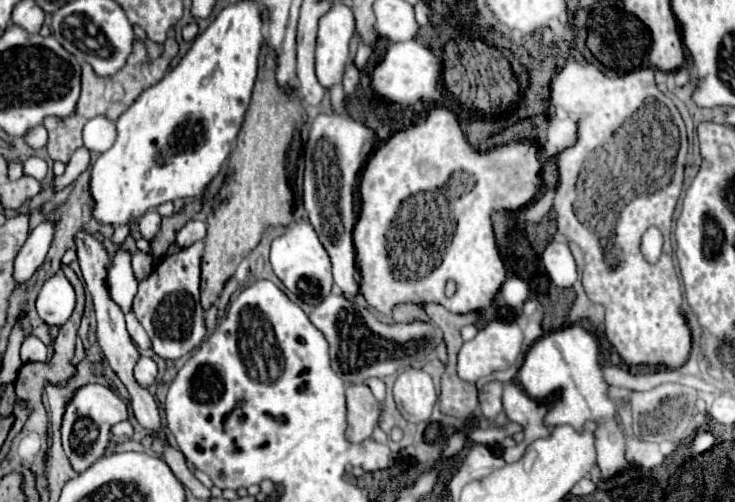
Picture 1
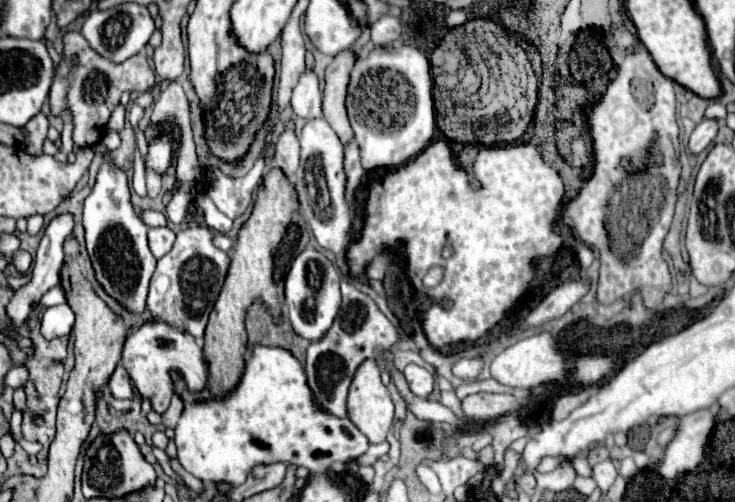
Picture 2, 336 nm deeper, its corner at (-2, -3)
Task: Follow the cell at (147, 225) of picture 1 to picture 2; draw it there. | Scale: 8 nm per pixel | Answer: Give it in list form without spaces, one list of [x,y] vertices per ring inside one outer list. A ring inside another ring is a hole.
[[[150,228],[148,230],[148,242],[150,242],[150,250],[156,258],[162,258],[174,244],[176,234],[170,228]]]

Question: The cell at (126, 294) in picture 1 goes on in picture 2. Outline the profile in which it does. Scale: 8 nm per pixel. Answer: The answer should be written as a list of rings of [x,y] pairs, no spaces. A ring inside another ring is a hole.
[[[102,142],[94,144],[92,150],[94,154],[100,154],[104,162],[96,174],[92,192],[88,194],[84,204],[84,230],[88,254],[96,270],[96,278],[104,286],[104,290],[128,310],[142,312],[146,308],[148,282],[156,268],[156,258],[152,256],[146,240],[148,226],[134,212],[126,172],[110,162],[110,152]]]

